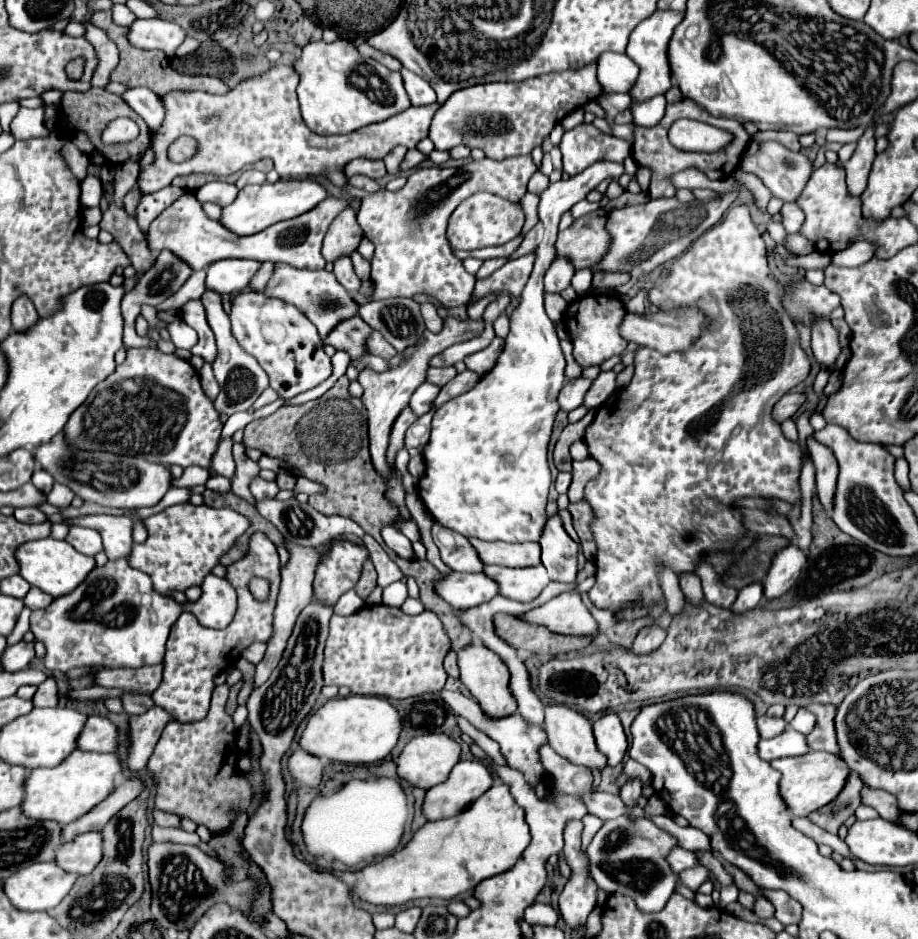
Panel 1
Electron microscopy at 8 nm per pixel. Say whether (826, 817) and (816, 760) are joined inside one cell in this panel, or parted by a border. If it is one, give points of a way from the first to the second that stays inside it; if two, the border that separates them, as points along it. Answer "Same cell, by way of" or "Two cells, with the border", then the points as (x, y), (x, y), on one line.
Two cells, with the border (808, 817), (810, 813), (829, 805), (838, 797), (846, 786), (851, 771)

